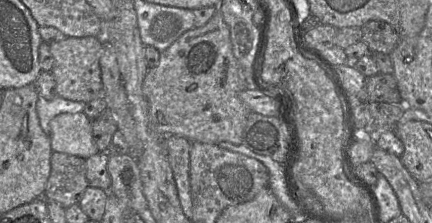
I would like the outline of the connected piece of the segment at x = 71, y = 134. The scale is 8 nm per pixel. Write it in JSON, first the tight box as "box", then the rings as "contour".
{"box":[49,111,99,159],"contour":[[[83,111],[59,114],[51,119],[49,127],[53,152],[83,159],[99,152],[92,136],[91,120]]]}

